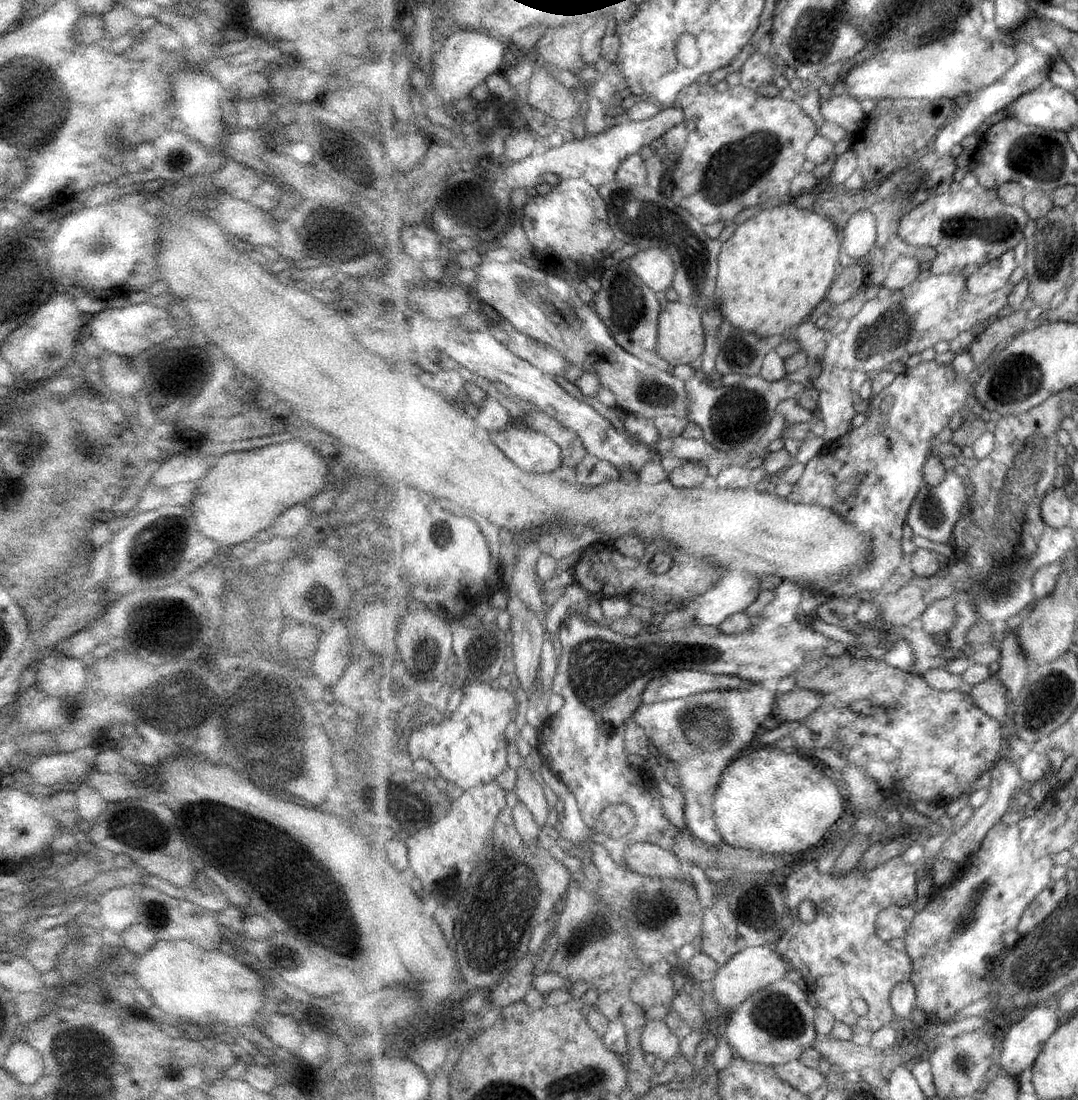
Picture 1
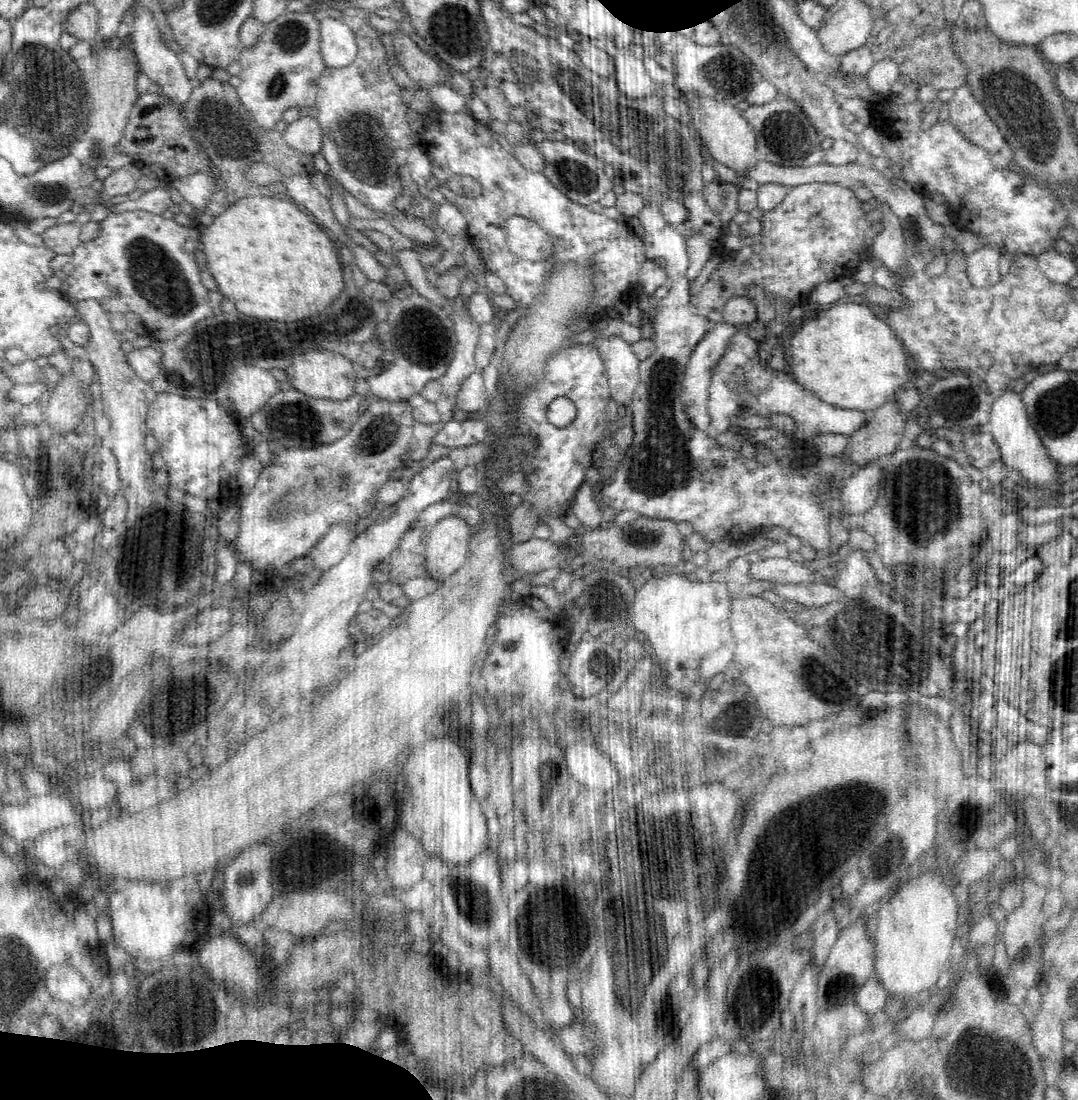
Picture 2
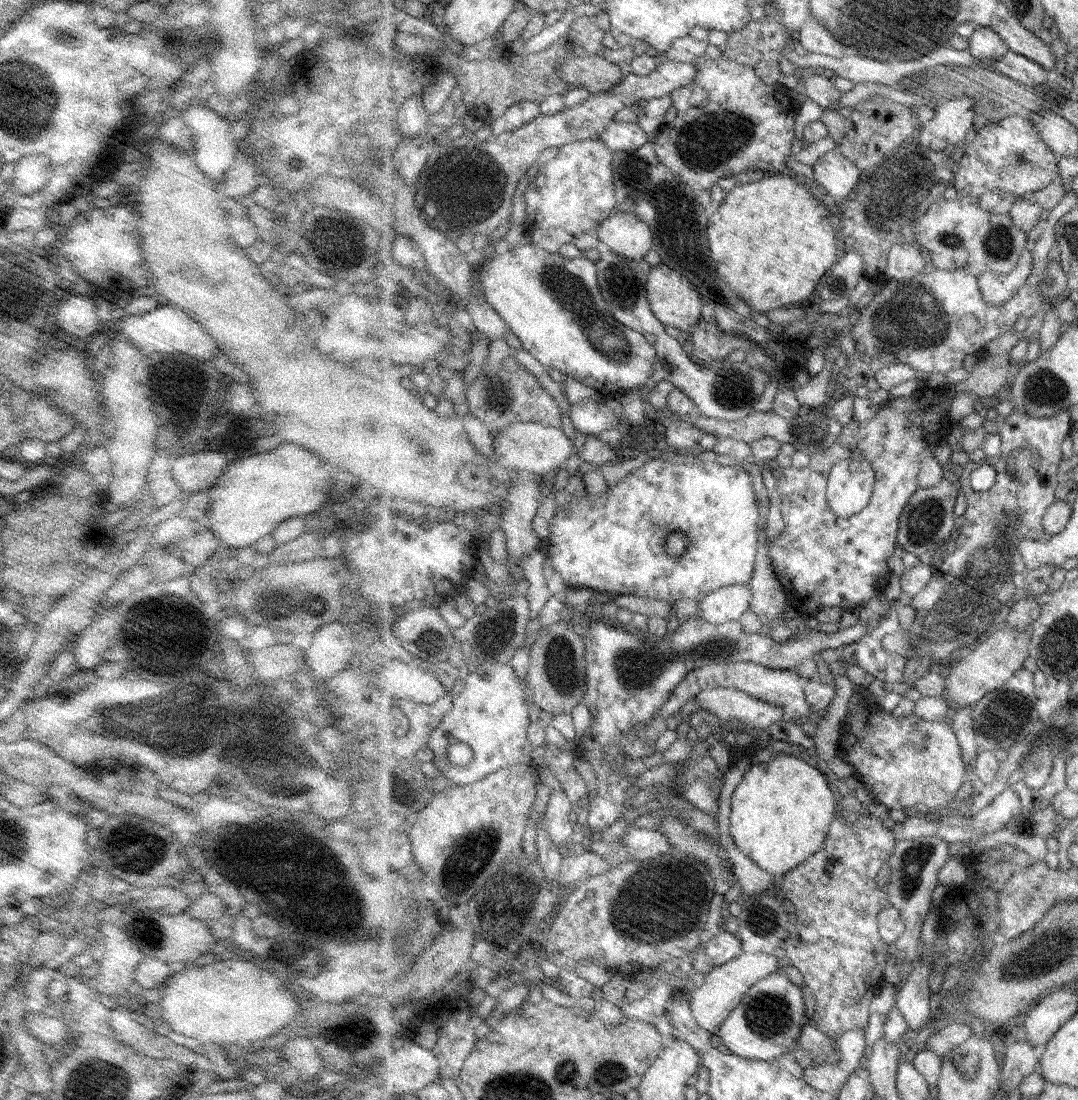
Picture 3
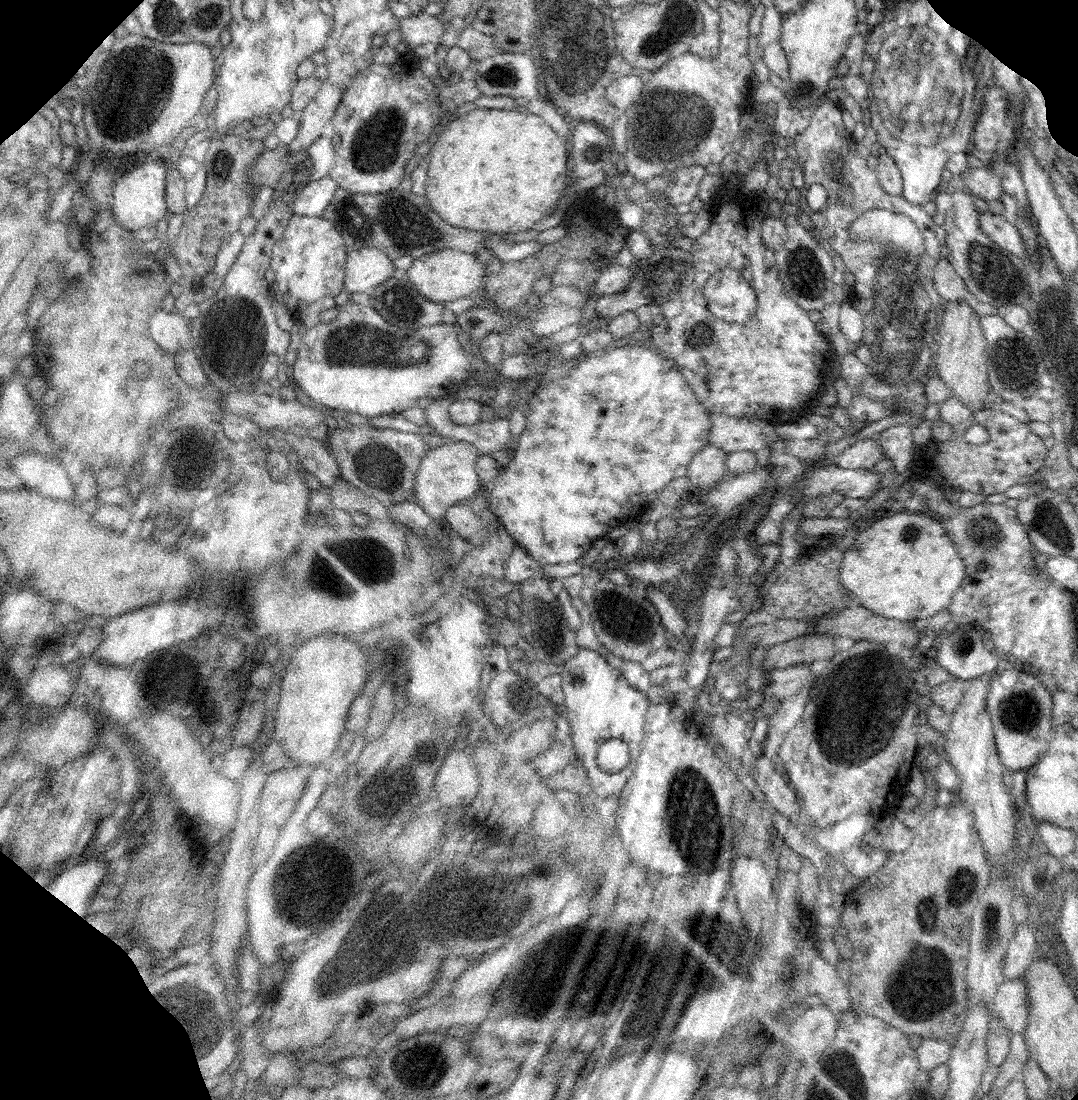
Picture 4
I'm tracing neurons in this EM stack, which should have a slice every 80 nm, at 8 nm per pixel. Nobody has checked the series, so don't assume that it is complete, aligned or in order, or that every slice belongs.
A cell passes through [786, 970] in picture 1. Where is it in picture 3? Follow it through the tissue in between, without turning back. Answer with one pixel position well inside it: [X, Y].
[725, 988]

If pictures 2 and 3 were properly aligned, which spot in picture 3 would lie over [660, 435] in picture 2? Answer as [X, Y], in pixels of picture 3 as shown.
[664, 655]

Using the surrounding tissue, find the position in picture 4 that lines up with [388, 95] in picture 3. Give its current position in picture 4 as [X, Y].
[129, 321]

